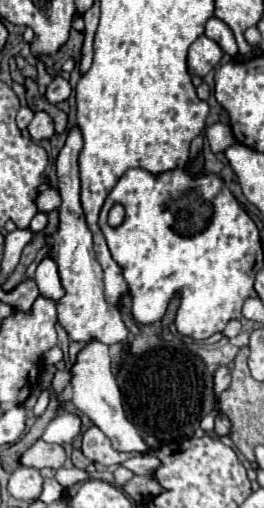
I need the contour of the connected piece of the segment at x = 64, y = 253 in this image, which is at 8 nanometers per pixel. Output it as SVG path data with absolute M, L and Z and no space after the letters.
M78 127L68 131L66 143L58 153L56 159L56 177L58 177L58 191L62 197L60 205L60 227L56 231L56 263L58 273L62 279L62 287L66 295L58 305L58 321L68 331L70 339L76 343L86 343L90 339L98 339L106 345L124 343L128 339L128 329L120 317L118 307L110 305L104 299L104 283L102 283L102 267L94 257L92 247L92 233L86 225L84 211L80 207L80 177L78 177L78 153L82 149L82 133Z

